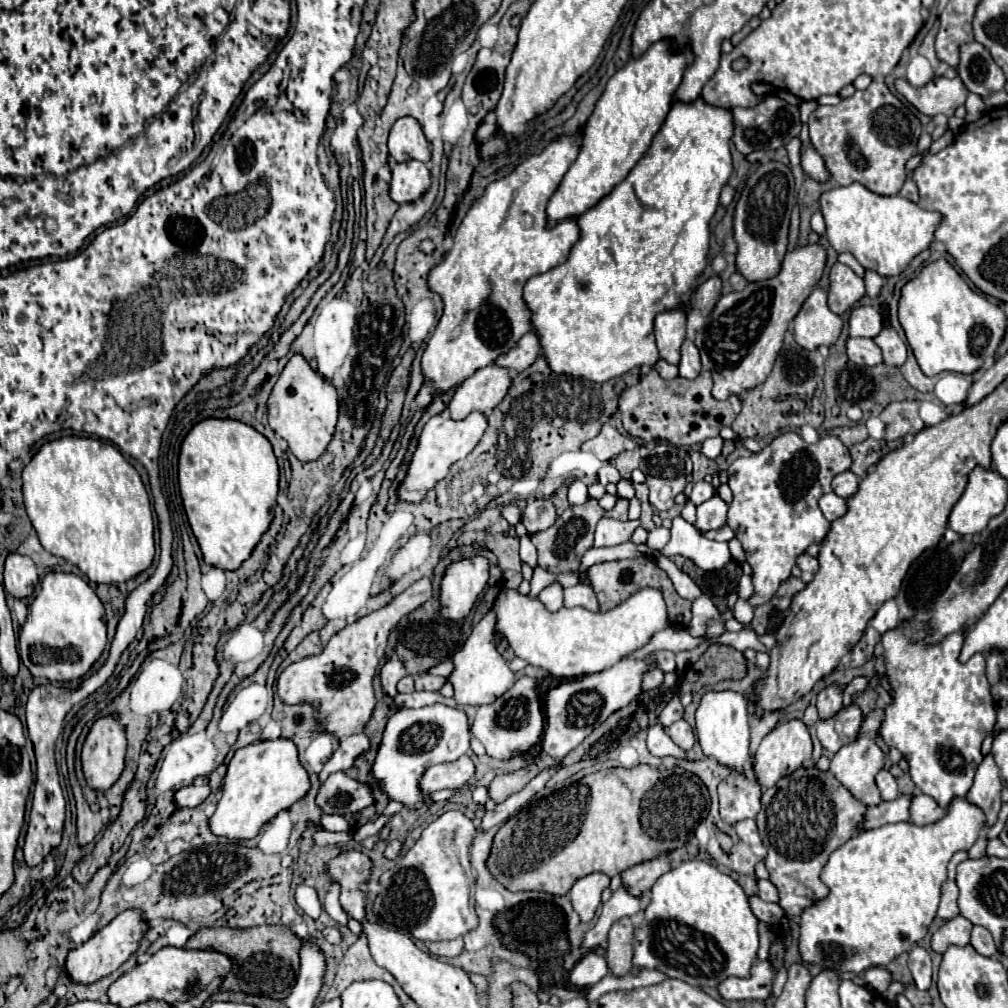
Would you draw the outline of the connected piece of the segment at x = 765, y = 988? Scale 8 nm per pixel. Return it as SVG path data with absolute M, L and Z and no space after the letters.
M760 961L752 965L752 975L748 979L728 977L718 985L718 991L724 999L740 1001L740 999L760 999L766 1001L772 995L774 967L770 961Z

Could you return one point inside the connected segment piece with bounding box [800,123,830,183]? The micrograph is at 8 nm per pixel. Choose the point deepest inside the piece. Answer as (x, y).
(813, 165)

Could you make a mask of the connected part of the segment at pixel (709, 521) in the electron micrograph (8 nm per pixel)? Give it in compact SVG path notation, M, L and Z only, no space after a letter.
M712 497L712 499L704 501L702 505L698 505L696 529L700 533L720 529L726 523L726 511L728 511L728 505L720 497Z

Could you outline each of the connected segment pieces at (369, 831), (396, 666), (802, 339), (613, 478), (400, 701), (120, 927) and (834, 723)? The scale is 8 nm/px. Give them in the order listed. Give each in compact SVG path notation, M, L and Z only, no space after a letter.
M378 817L376 821L370 821L370 823L366 823L366 825L362 825L356 833L354 833L354 839L358 841L358 843L362 843L366 837L372 837L372 835L376 835L384 825L386 825L386 821L388 821L388 817Z
M394 655L392 659L386 661L386 665L382 667L380 671L380 679L382 679L382 687L384 687L384 693L390 695L390 697L396 697L398 691L396 691L396 685L398 681L406 675L406 669L404 665L400 665L400 659Z
M816 287L794 317L794 339L804 349L834 345L842 331L842 319L828 309L828 291Z
M604 463L602 469L598 471L598 481L602 485L608 485L608 483L618 483L622 477L618 473L618 469L612 465L612 463Z
M414 691L410 695L398 695L394 701L398 707L424 707L432 703L446 703L450 707L456 705L454 699L446 699L440 693L428 693L428 691Z
M126 909L116 919L112 919L106 927L98 929L86 943L82 943L78 949L68 953L66 959L66 971L76 983L94 983L112 971L116 971L132 953L138 951L138 945L148 929L144 921L142 909Z
M856 705L844 707L836 717L828 721L818 721L816 731L822 747L830 753L836 753L840 747L858 739L862 727L862 711Z

